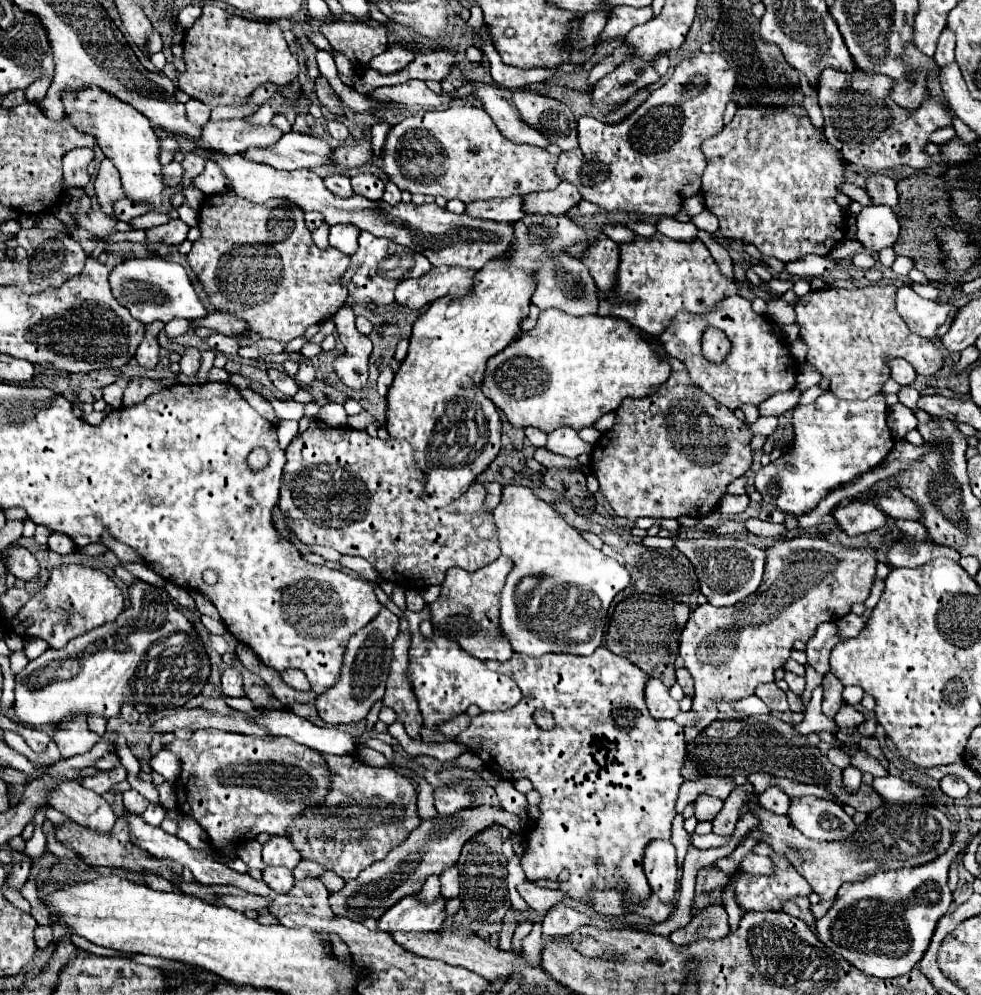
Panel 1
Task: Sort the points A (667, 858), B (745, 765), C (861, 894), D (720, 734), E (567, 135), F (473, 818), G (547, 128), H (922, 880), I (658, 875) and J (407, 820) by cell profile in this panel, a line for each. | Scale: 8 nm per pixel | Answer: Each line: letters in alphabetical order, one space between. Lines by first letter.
A I
B D
C H
E G
F
J

